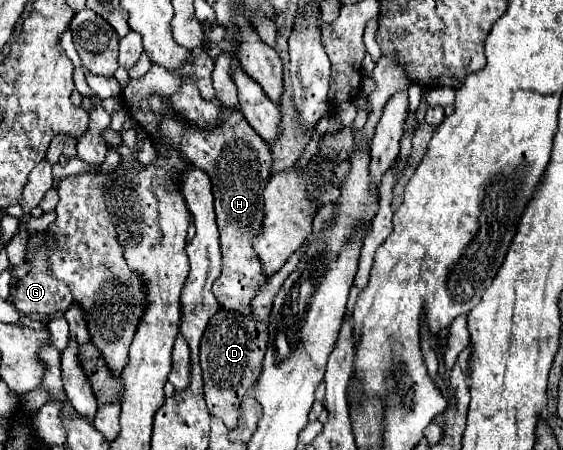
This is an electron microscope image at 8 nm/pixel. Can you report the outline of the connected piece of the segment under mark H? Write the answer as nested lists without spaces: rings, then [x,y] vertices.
[[[202,47],[192,51],[194,61],[180,69],[180,73],[170,73],[160,65],[152,65],[152,69],[142,79],[132,79],[128,87],[122,91],[124,109],[128,115],[146,129],[152,141],[168,141],[170,147],[178,149],[182,157],[192,163],[194,167],[206,171],[212,181],[214,193],[214,209],[216,209],[216,225],[220,229],[220,249],[222,249],[222,275],[214,281],[214,295],[224,309],[234,309],[244,315],[252,315],[252,299],[256,297],[258,289],[268,281],[260,273],[262,265],[252,249],[252,237],[260,233],[260,225],[264,219],[264,199],[262,189],[270,179],[272,167],[272,153],[268,145],[260,139],[258,133],[246,123],[244,115],[236,109],[226,111],[226,119],[214,131],[202,131],[190,127],[186,121],[176,121],[176,117],[164,117],[162,121],[156,119],[154,113],[148,109],[148,95],[158,93],[170,97],[180,85],[182,75],[190,75],[192,81],[198,85],[204,99],[214,101],[214,87],[212,87],[212,69],[214,61],[204,53]]]

